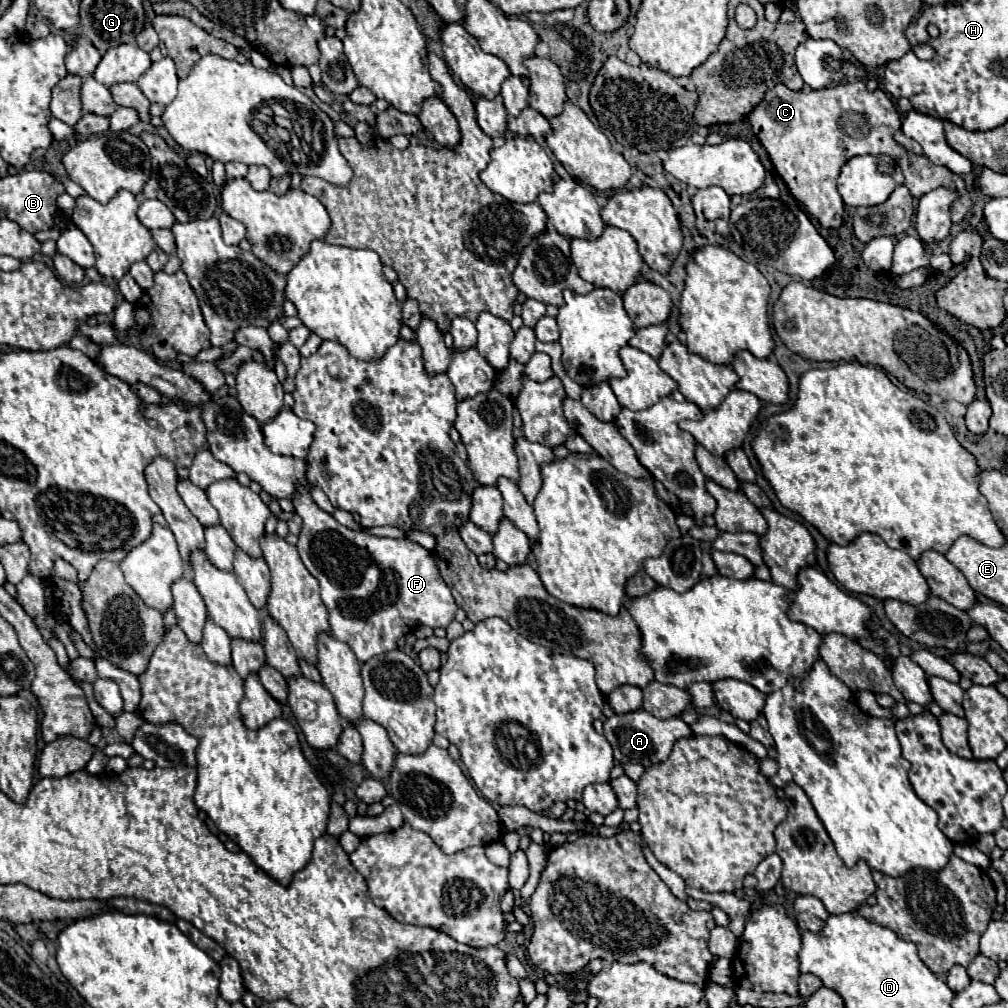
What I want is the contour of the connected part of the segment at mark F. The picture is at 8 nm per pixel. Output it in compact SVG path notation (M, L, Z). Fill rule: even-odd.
M300 488L296 500L292 502L296 506L296 514L304 520L296 548L304 566L320 584L322 602L326 604L330 614L332 636L348 644L360 662L368 662L372 656L396 650L398 638L406 636L416 626L446 628L454 620L458 606L454 602L450 588L440 576L434 556L426 548L408 538L394 540L378 538L366 532L354 532L336 522L324 510L320 510L306 488Z

